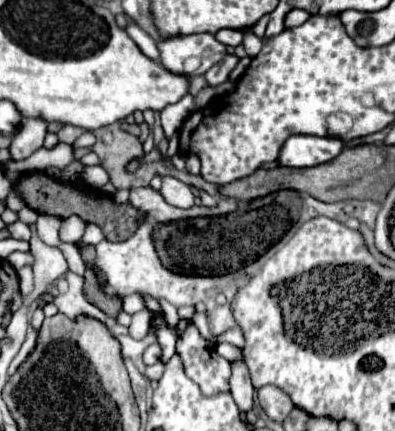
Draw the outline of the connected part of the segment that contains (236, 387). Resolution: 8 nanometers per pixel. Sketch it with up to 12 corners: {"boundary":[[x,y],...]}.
{"boundary":[[232,364],[230,394],[248,412],[254,406],[254,386],[248,368]]}

